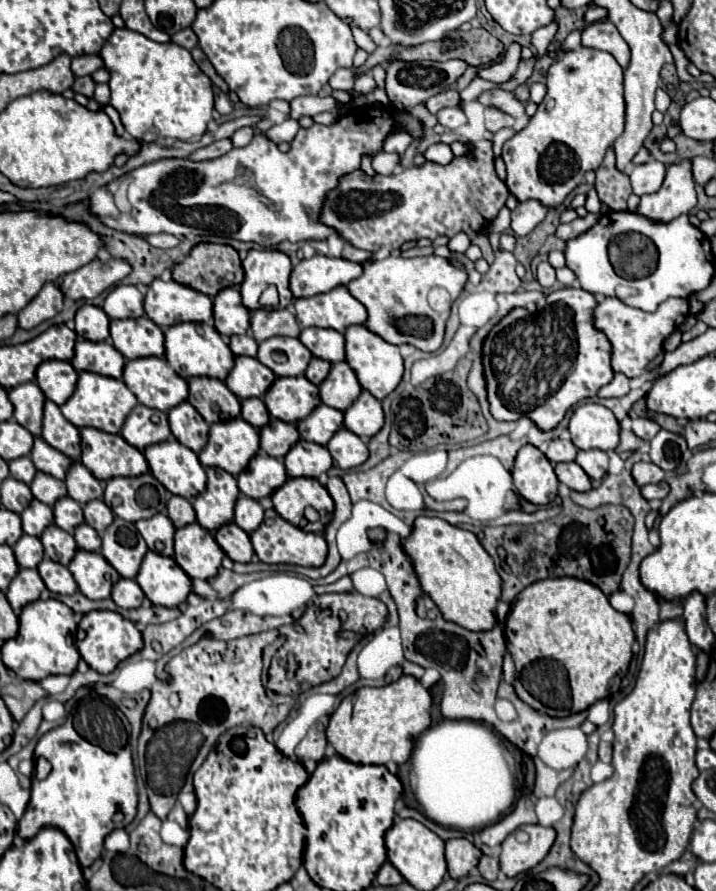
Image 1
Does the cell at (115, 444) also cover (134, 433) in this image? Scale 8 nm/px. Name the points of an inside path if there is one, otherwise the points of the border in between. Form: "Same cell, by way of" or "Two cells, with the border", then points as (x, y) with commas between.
Two cells, with the border (120, 434), (125, 438), (125, 441), (129, 442), (129, 445), (133, 445), (133, 447), (136, 447), (137, 449), (139, 449), (139, 451), (143, 452)

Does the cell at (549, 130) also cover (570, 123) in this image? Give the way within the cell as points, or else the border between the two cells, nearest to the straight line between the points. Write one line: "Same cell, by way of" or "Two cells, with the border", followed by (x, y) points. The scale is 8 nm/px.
Same cell, by way of (560, 133)

